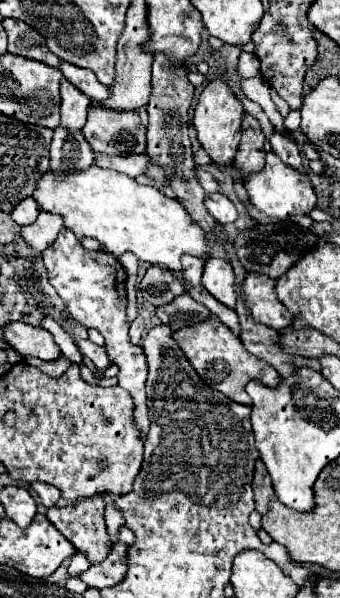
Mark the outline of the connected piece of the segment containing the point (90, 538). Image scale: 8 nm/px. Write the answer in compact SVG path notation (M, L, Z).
M93 495L85 501L77 501L71 503L67 507L53 507L47 511L47 519L57 527L57 531L69 539L69 543L73 543L73 547L77 549L77 553L85 553L91 565L97 565L105 559L105 555L109 555L111 551L111 539L107 535L107 527L105 527L105 519L103 519L103 511L105 511L105 499L103 495Z

